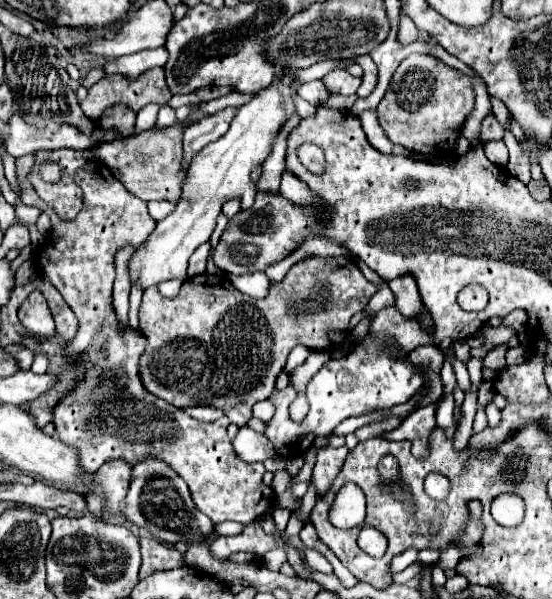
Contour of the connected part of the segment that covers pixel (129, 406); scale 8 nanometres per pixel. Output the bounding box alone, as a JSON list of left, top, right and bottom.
[36,161,276,523]

